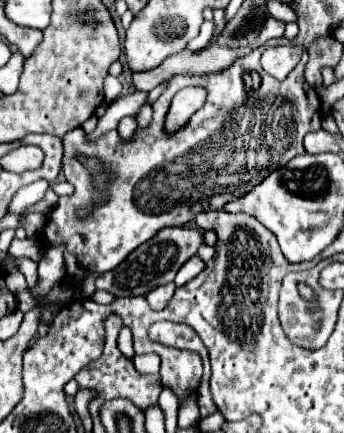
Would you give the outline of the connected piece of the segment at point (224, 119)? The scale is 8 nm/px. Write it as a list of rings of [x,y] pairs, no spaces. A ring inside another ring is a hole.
[[[285,37],[268,40],[263,46],[252,51],[250,55],[238,59],[230,69],[214,75],[202,75],[202,77],[172,77],[168,81],[166,91],[152,103],[154,119],[152,125],[140,133],[134,135],[130,143],[122,143],[114,131],[104,133],[98,139],[88,139],[88,133],[84,129],[74,129],[64,137],[64,175],[66,181],[74,185],[74,195],[60,197],[54,207],[54,211],[48,215],[50,221],[42,229],[42,241],[46,241],[46,247],[64,245],[64,263],[66,263],[66,281],[72,285],[82,285],[88,273],[104,273],[118,267],[138,245],[152,239],[160,229],[170,225],[186,225],[196,217],[198,211],[208,211],[214,207],[224,207],[224,203],[248,193],[252,187],[256,187],[264,177],[268,177],[272,171],[286,165],[292,157],[302,155],[302,139],[308,131],[320,129],[321,101],[315,89],[308,87],[304,81],[304,65],[308,63],[308,53],[302,55],[302,61],[290,71],[290,75],[280,83],[272,79],[260,63],[264,50],[271,46],[293,45],[293,41]],[[182,87],[204,87],[206,89],[206,103],[190,117],[190,123],[180,129],[174,135],[168,135],[164,131],[164,115],[168,113],[170,101]],[[76,155],[94,157],[102,163],[104,171],[112,173],[110,185],[100,191],[94,181],[92,173],[86,169],[82,161],[76,159]],[[82,207],[90,207],[92,213],[86,217],[78,217],[76,211]]]

